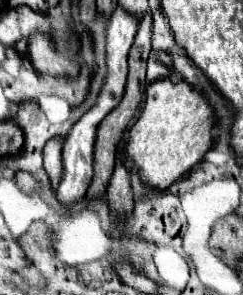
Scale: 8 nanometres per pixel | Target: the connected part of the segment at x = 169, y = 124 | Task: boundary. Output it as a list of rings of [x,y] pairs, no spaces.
[[[156,80],[146,88],[144,110],[132,124],[124,150],[128,160],[138,166],[138,174],[144,184],[166,190],[178,178],[188,174],[212,148],[212,126],[214,110],[208,100],[194,90],[194,86],[186,80]]]

